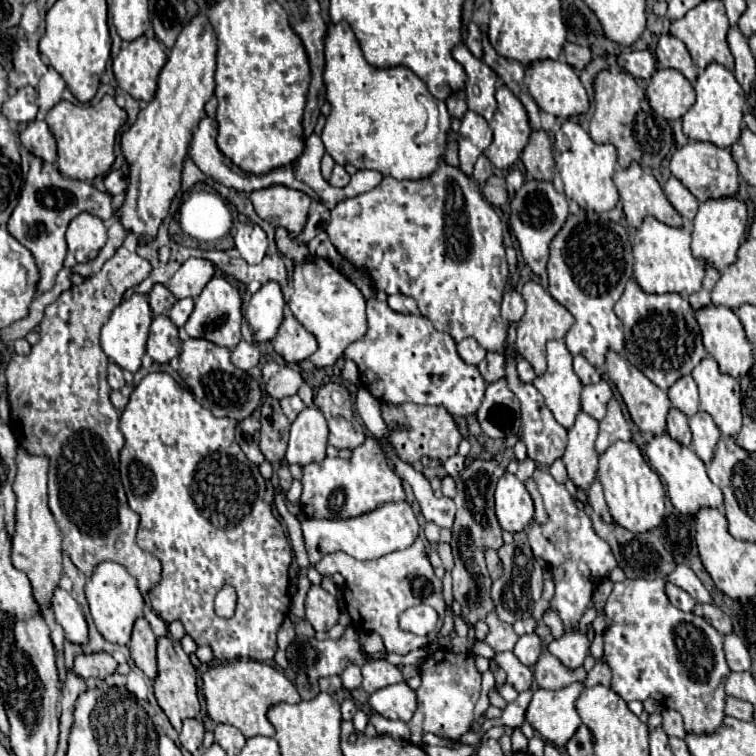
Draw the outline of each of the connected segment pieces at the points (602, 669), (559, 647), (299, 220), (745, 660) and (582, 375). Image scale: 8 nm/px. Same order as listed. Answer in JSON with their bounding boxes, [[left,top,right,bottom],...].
[[583,660,611,688],[549,628,591,668],[251,186,311,238],[725,634,751,672],[573,356,601,386]]

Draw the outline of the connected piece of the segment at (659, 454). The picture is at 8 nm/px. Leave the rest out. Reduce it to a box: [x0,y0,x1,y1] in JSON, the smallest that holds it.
[647,434,723,516]

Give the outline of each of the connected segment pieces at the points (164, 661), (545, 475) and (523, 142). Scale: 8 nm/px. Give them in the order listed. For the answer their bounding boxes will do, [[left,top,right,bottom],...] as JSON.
[[155,636,199,732],[527,466,617,628],[485,86,531,170]]

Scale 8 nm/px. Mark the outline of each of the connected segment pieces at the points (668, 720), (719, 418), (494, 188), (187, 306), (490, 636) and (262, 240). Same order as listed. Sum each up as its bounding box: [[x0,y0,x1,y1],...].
[[663,708,685,738],[693,356,741,436],[481,176,507,206],[169,298,193,328],[485,612,517,652],[235,222,267,264]]

